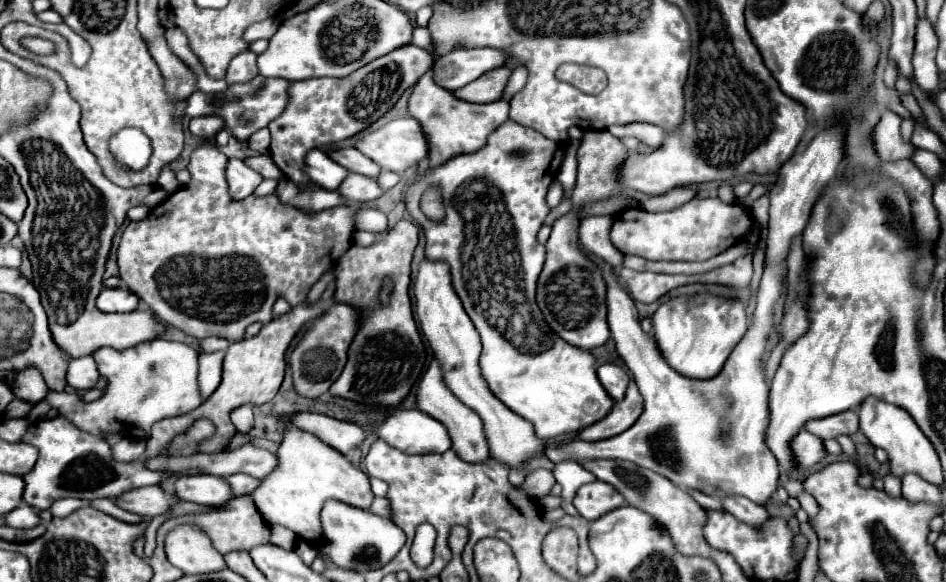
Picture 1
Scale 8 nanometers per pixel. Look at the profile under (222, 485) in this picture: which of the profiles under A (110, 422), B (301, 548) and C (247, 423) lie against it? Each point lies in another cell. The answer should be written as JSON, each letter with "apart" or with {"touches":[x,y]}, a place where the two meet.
{"A":"apart","B":"apart","C":"apart"}

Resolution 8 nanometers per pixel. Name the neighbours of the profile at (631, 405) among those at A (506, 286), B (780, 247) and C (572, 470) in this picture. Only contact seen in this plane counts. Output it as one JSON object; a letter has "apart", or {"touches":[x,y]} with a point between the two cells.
{"A":{"touches":[597,420]},"B":{"touches":[630,426]},"C":"apart"}

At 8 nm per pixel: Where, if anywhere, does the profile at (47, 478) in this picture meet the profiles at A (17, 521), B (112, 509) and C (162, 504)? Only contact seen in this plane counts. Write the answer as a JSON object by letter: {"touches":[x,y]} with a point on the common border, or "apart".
{"A":{"touches":[31,506]},"B":{"touches":[103,497]},"C":{"touches":[138,488]}}

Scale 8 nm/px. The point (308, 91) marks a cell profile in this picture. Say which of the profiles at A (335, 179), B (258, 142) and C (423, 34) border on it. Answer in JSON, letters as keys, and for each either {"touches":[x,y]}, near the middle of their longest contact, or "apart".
{"A":{"touches":[304,166]},"B":{"touches":[270,138]},"C":{"touches":[423,48]}}

